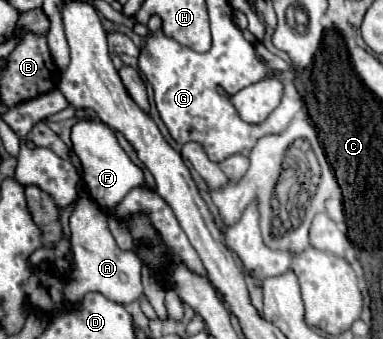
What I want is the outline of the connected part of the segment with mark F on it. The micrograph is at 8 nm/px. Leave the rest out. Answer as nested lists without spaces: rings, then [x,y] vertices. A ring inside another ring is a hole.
[[[81,120],[73,126],[71,132],[71,142],[75,154],[83,162],[85,170],[85,186],[89,190],[89,196],[105,210],[113,210],[135,186],[141,186],[145,176],[141,168],[129,158],[129,154],[119,146],[115,134],[105,126],[103,122],[93,122],[93,120]]]

